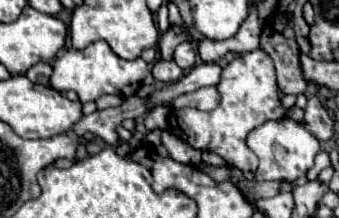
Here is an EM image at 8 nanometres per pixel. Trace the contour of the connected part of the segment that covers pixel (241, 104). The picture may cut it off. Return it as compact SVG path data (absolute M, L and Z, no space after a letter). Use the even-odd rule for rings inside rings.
M254 49L236 55L222 69L222 77L216 87L220 93L220 105L214 111L210 113L198 109L170 111L172 127L176 135L184 139L188 145L192 145L194 149L212 151L220 155L230 167L236 167L244 173L254 173L258 167L258 159L254 151L246 145L248 133L270 119L282 119L286 115L286 109L280 103L280 89L276 85L272 57L264 49Z

